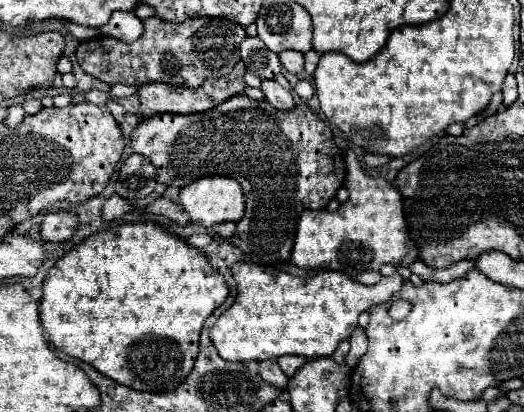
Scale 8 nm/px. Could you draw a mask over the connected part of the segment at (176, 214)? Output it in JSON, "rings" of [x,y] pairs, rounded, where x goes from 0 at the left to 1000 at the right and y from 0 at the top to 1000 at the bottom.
{"rings":[[[317,476],[298,481],[290,495],[279,500],[279,510],[290,515],[290,519],[317,524],[317,529],[340,539],[340,544],[359,544],[359,539],[363,539],[363,529],[359,529],[359,519],[351,515],[351,505],[347,505],[344,495],[336,495],[336,490],[328,490],[328,485],[317,481]]]}

